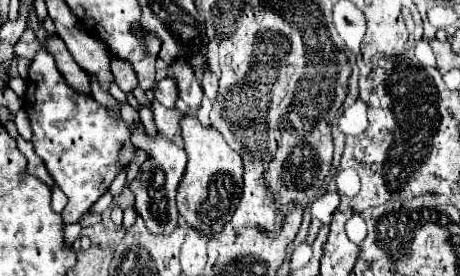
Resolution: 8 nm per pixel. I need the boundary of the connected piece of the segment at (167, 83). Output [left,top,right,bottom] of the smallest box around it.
[154,77,178,107]

